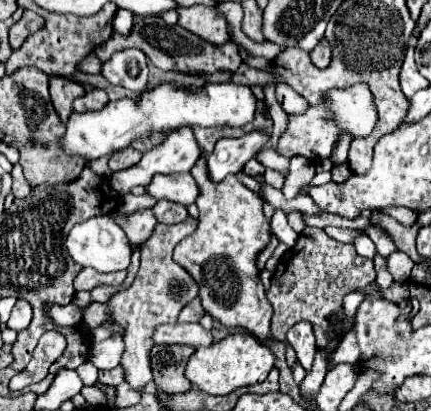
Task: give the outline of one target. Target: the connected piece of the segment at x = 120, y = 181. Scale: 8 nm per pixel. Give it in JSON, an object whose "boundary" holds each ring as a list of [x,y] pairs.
{"boundary":[[[179,129],[179,133],[169,133],[161,145],[157,145],[155,149],[145,153],[143,159],[139,161],[139,165],[133,165],[131,169],[113,173],[111,175],[111,187],[119,195],[127,195],[131,187],[147,185],[155,173],[187,173],[187,171],[191,171],[195,161],[199,161],[199,157],[201,157],[201,147],[199,147],[193,131],[191,129]]]}

